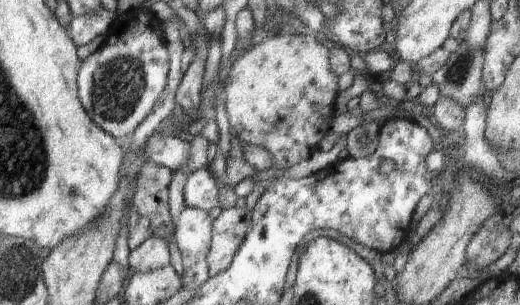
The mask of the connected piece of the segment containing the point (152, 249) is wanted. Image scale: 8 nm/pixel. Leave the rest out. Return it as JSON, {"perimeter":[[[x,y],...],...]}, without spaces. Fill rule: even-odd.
{"perimeter":[[[149,238],[137,249],[130,251],[128,257],[130,273],[168,268],[168,264],[171,264],[170,250],[168,242],[162,238]]]}

